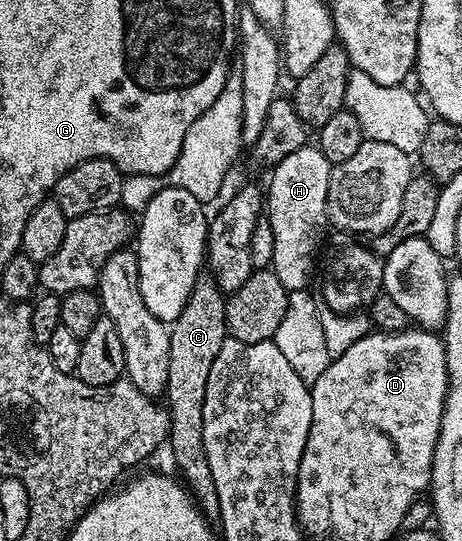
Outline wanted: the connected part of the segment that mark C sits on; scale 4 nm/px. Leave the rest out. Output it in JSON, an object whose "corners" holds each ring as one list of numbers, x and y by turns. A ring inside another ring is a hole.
{"corners":[[211,276,196,279,186,300,186,308,182,308,175,322,171,323,168,335,170,364,166,409,171,426,166,446,167,449,172,449,172,462,177,470,175,473,182,479,183,485,188,487,189,494,204,517,216,520,220,516,218,488,214,488,210,460,206,460,206,444,202,436,202,404,206,400,206,380,210,380,210,368,214,365,214,359,218,357,225,338,229,337,229,332,226,324,226,295]]}

